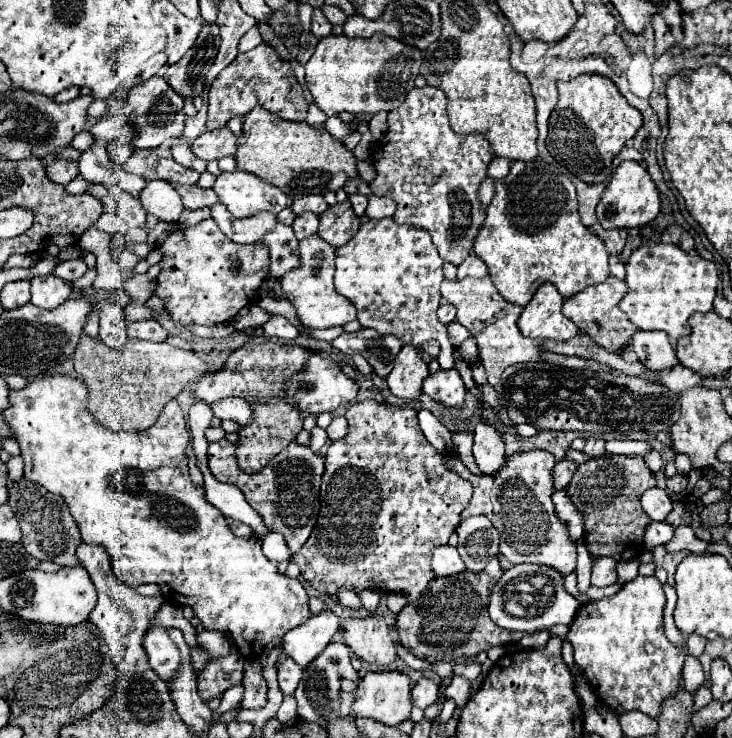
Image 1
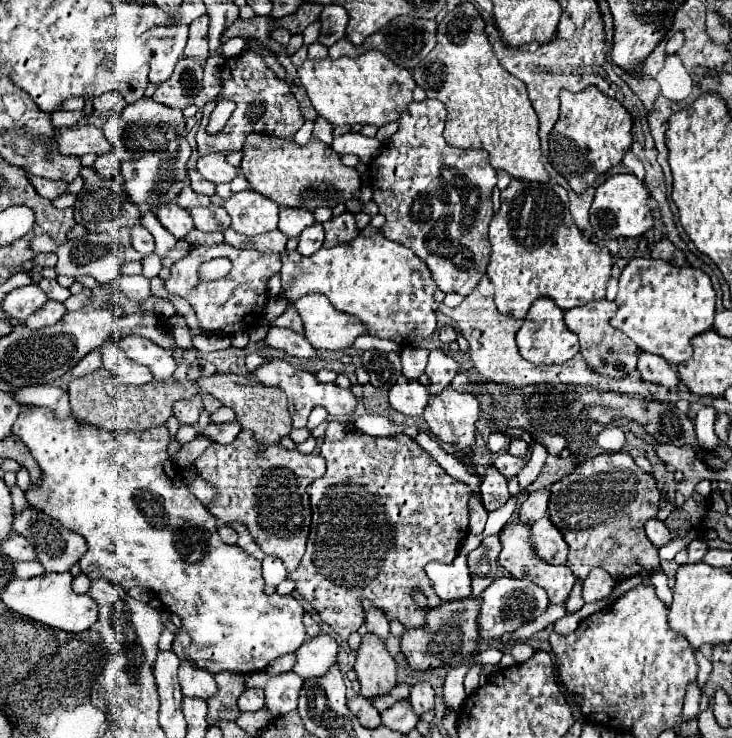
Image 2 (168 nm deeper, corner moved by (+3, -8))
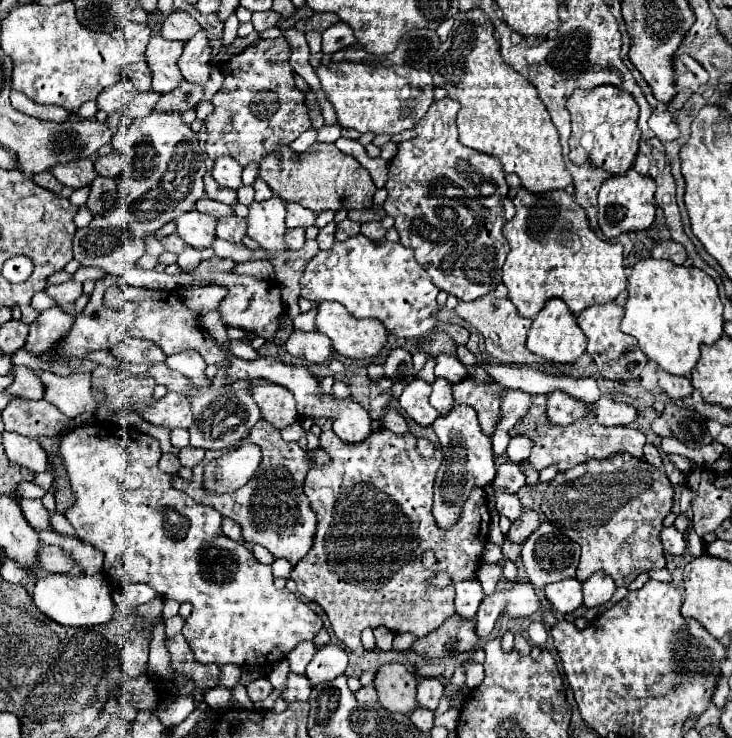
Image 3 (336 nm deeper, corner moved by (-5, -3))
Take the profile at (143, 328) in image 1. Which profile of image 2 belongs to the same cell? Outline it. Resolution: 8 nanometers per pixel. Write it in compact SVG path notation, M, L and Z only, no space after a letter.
M125 336L121 338L119 346L131 360L135 360L137 364L145 364L153 372L157 382L169 380L177 368L173 354L167 348L155 346L149 338Z

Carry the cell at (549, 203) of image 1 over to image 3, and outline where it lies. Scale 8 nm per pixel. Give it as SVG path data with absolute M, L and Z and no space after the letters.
M521 189L513 199L513 205L517 213L505 225L505 237L509 239L511 251L503 265L503 283L509 289L509 299L523 317L535 317L551 297L565 301L569 311L579 315L579 311L591 305L615 301L617 295L625 291L627 275L623 265L623 245L603 241L591 231L585 209L575 203L575 197L569 189L549 191L545 195L533 195L527 189Z

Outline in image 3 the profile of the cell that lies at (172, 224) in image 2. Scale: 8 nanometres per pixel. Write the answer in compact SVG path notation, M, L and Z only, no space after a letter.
M189 211L177 219L177 235L193 249L207 249L213 245L215 225L215 217L203 215L199 211Z

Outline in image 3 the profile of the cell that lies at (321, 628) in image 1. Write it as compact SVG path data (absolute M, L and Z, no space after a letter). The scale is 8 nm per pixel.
M325 645L319 647L311 663L307 665L307 677L313 685L337 679L337 675L343 675L347 669L347 653L337 645Z

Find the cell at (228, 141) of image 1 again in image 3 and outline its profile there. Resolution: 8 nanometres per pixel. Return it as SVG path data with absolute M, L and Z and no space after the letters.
M219 157L215 161L215 167L213 167L213 179L221 185L221 187L227 187L227 189L239 189L243 183L241 183L241 171L243 167L235 161L235 159L229 159L229 157Z

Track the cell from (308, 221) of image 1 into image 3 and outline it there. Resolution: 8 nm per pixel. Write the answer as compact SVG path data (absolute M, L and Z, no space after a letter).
M329 223L327 227L323 227L323 229L319 231L317 243L319 243L319 247L321 247L323 251L329 251L329 249L333 247L333 243L335 243L335 223Z

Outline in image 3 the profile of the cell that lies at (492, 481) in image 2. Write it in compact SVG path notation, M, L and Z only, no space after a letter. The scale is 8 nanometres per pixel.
M497 493L497 511L499 511L499 515L505 515L507 519L511 519L511 523L517 521L523 513L521 503L519 503L517 495L513 495L513 493Z

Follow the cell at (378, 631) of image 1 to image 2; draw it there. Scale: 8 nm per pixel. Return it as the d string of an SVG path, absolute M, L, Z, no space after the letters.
M367 632L361 640L355 660L355 672L361 682L361 694L365 698L387 694L395 686L397 664L387 652L385 642L371 632Z

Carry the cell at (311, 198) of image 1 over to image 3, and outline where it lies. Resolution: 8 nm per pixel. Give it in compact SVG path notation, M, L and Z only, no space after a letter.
M287 203L287 227L293 229L293 227L311 227L315 223L317 215L297 203Z

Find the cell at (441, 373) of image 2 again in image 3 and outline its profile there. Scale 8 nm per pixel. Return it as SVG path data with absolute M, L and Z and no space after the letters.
M437 379L433 383L433 393L431 393L431 405L441 413L447 415L453 409L453 397L451 397L451 383L447 379Z

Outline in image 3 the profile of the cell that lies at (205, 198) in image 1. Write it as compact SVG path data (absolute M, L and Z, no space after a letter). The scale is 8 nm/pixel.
M237 215L223 217L217 221L217 237L231 241L231 243L241 243L241 239L246 235L246 230L246 219Z

